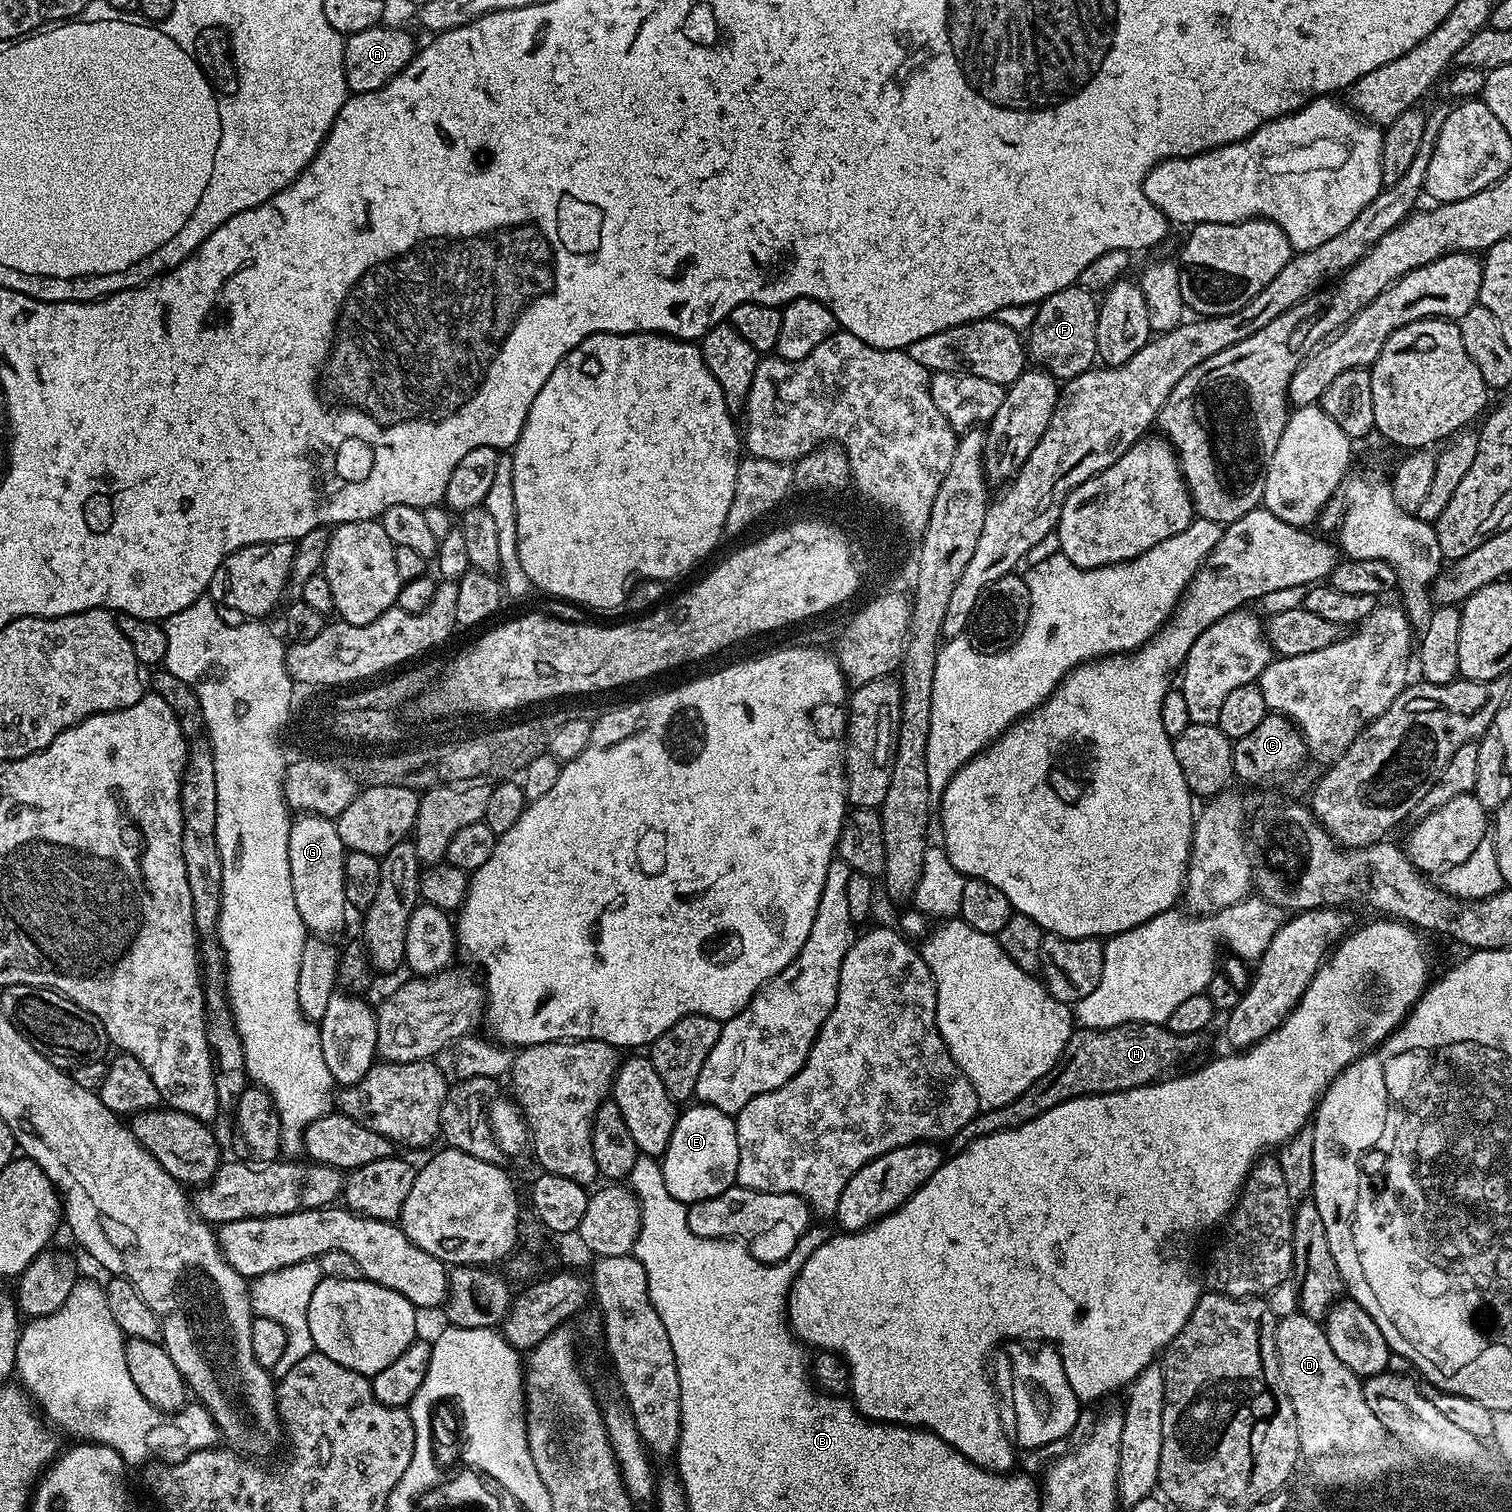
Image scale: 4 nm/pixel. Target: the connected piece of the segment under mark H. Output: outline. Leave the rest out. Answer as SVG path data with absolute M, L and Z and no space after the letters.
M1123 1024L1117 1028L1080 1028L1073 1031L1055 1066L1046 1070L1030 1090L1018 1094L1014 1102L983 1109L969 1124L962 1126L962 1130L951 1138L951 1151L958 1153L983 1136L1026 1126L1026 1122L1034 1122L1034 1118L1046 1114L1046 1110L1054 1110L1054 1106L1067 1100L1079 1096L1100 1096L1103 1092L1128 1092L1159 1081L1165 1074L1176 1070L1171 1068L1198 1055L1204 1048L1204 1038L1201 1033L1179 1036L1162 1024Z

